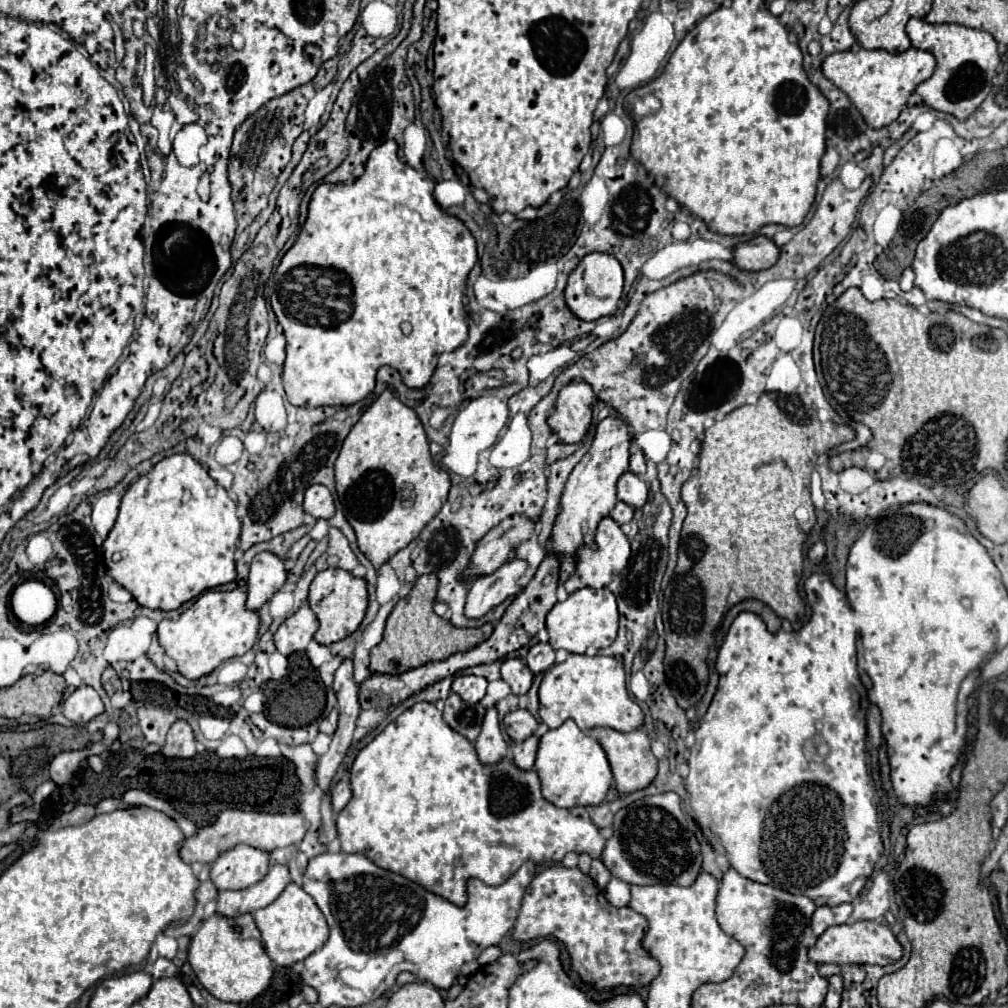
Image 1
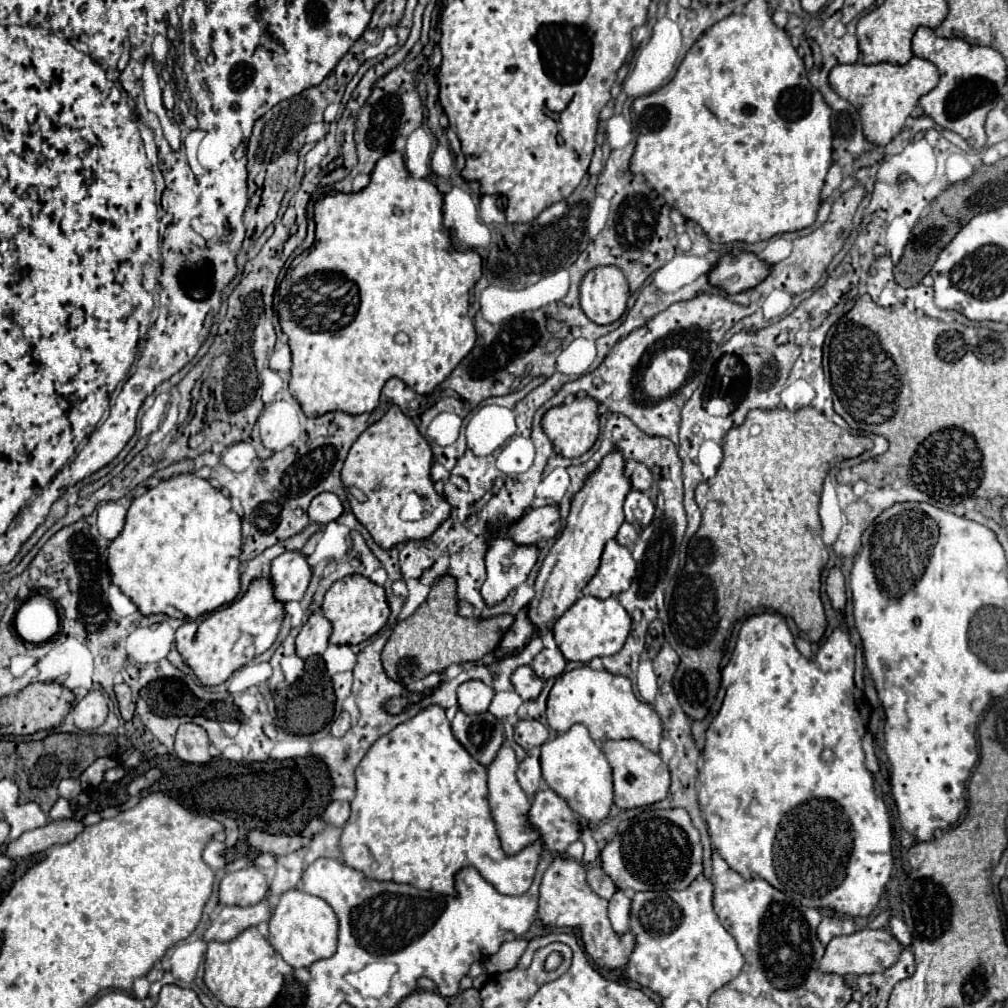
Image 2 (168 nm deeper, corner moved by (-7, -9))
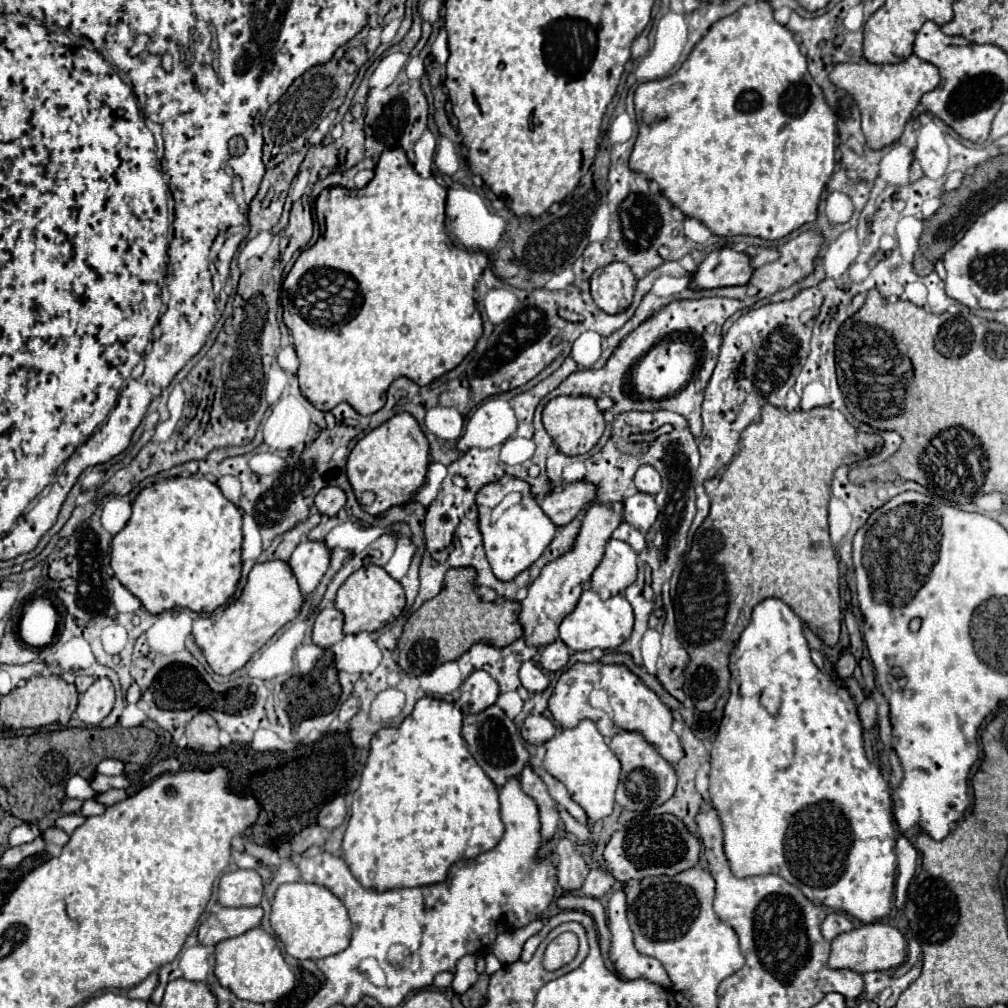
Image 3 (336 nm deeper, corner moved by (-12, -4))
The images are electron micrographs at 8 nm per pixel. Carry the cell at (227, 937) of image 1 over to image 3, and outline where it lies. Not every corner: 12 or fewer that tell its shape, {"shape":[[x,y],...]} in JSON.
{"shape":[[262,928],[218,942],[214,974],[240,1000],[276,1002],[296,984]]}

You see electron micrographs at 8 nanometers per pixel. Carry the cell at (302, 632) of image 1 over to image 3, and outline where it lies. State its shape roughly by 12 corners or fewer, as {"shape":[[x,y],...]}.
{"shape":[[334,606],[316,616],[312,642],[320,648],[344,638],[344,616]]}

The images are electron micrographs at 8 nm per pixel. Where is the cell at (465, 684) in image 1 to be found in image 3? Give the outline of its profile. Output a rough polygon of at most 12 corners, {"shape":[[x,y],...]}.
{"shape":[[484,670],[472,672],[460,690],[464,714],[478,714],[500,694]]}

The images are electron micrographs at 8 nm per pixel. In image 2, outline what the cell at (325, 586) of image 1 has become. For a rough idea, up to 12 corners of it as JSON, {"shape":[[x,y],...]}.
{"shape":[[357,573],[333,583],[321,609],[329,641],[357,645],[385,627],[385,589]]}

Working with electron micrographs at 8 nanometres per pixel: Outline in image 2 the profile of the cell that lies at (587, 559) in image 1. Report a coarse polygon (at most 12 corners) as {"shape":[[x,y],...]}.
{"shape":[[607,541],[601,565],[583,595],[607,599],[635,577],[631,551]]}

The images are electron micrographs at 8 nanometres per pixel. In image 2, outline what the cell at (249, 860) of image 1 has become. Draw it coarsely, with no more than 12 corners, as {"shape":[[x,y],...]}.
{"shape":[[257,867],[227,873],[221,905],[255,905],[267,893]]}

